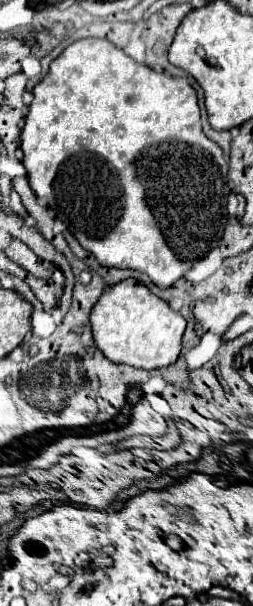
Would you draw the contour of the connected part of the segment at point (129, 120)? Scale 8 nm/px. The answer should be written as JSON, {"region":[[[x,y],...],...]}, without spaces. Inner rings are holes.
{"region":[[[80,39],[68,45],[62,55],[58,55],[50,63],[48,75],[32,89],[32,103],[28,105],[28,115],[24,119],[22,129],[22,151],[24,159],[22,165],[26,167],[30,187],[34,189],[36,197],[44,197],[48,201],[48,207],[56,211],[58,219],[74,233],[78,243],[94,253],[100,265],[104,267],[118,267],[118,269],[138,269],[146,273],[160,289],[170,287],[174,281],[178,281],[192,265],[194,261],[202,259],[204,255],[214,249],[222,237],[224,225],[228,221],[226,209],[226,195],[228,195],[228,163],[222,157],[222,149],[210,141],[200,127],[200,109],[198,109],[198,97],[188,79],[184,77],[168,77],[164,73],[156,73],[154,69],[136,63],[132,57],[128,57],[122,49],[118,49],[114,43],[106,39]]]}

